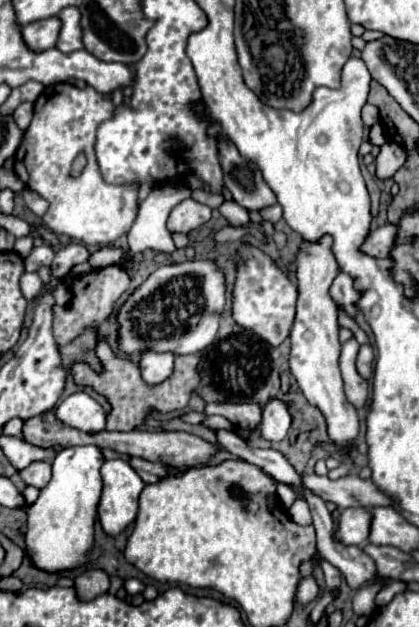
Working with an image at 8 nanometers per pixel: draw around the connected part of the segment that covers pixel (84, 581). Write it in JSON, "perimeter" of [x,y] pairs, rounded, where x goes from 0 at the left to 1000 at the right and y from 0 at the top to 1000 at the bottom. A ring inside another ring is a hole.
{"perimeter":[[[217,906],[179,922],[179,941],[193,957],[222,957],[260,941],[260,915],[241,906]]]}

